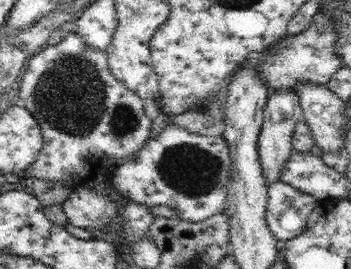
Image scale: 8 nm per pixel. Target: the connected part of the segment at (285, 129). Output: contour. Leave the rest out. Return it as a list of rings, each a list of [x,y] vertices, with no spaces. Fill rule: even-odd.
[[[279,91],[279,93],[273,93],[269,96],[267,100],[257,143],[259,146],[259,160],[261,160],[261,166],[263,166],[263,176],[269,184],[279,181],[278,177],[281,169],[292,156],[294,150],[292,137],[296,125],[300,122],[301,113],[300,99],[296,91]]]

